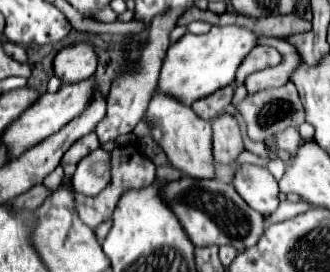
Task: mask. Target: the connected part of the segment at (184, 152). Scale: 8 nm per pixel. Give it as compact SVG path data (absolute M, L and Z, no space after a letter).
M157 93L151 97L145 119L151 123L151 135L165 151L169 163L193 179L215 179L215 159L211 151L211 123L197 117L191 107L181 105L169 95Z

